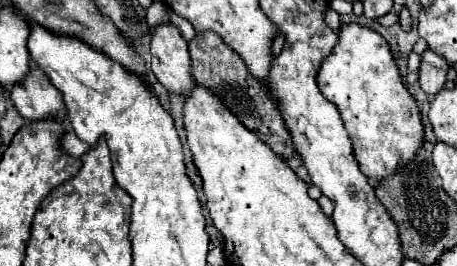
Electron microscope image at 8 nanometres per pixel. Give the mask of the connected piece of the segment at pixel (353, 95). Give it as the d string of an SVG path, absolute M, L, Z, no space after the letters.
M358 23L342 25L338 31L338 45L320 65L318 87L322 95L338 107L352 139L360 171L372 183L390 177L418 153L424 137L420 111L402 83L388 41L380 33Z

